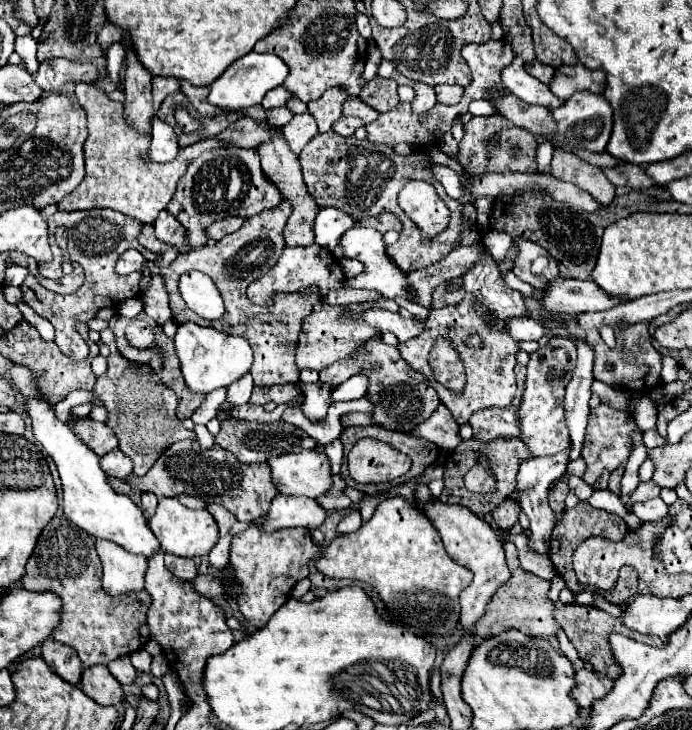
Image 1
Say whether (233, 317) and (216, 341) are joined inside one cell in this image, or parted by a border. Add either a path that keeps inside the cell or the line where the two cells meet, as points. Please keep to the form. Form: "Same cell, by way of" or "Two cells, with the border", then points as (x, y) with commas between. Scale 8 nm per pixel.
Two cells, with the border (181, 324), (192, 321), (202, 326), (213, 326), (215, 329), (229, 335), (244, 337), (249, 342), (249, 345), (251, 345), (254, 357)

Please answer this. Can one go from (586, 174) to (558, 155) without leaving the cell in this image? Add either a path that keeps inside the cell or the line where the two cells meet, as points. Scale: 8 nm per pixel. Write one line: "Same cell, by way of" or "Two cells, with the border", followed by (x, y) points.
Same cell, by way of (572, 162)

